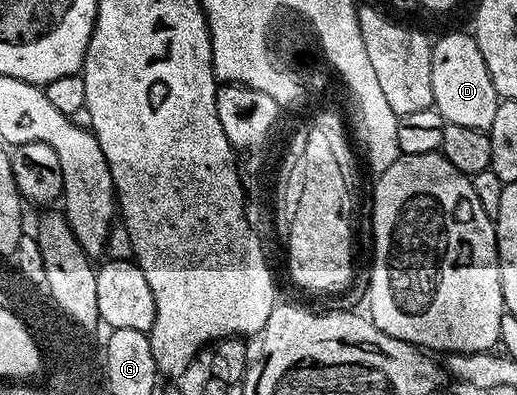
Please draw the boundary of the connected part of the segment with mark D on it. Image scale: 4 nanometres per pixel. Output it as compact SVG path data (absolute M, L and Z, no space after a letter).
M449 31L441 40L432 44L431 85L433 86L433 107L444 117L446 123L467 125L467 129L488 131L495 121L495 109L499 96L487 73L487 61L479 53L479 45L472 34Z

